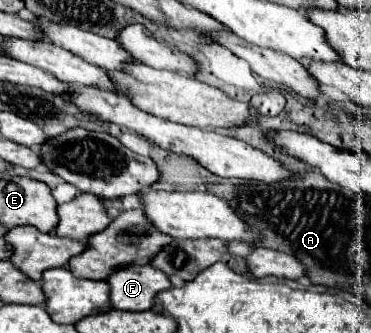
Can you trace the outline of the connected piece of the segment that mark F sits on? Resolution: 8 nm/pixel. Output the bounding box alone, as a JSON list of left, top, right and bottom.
[106,264,170,310]

